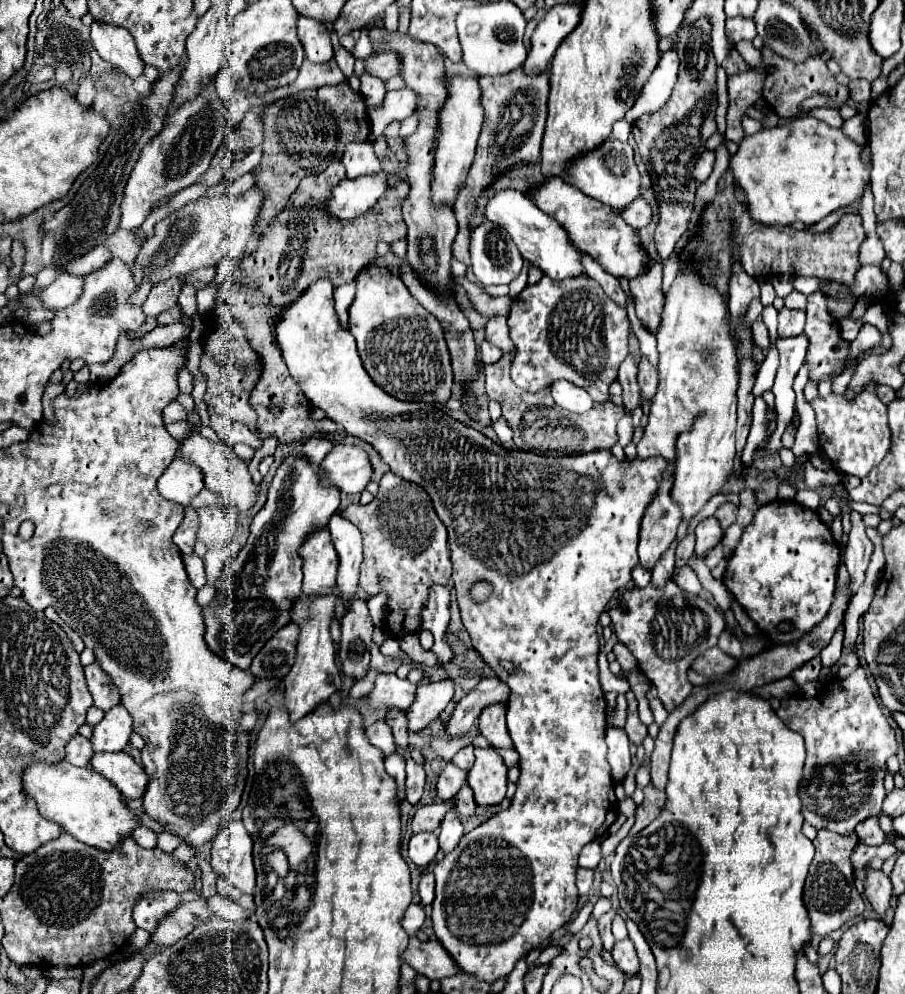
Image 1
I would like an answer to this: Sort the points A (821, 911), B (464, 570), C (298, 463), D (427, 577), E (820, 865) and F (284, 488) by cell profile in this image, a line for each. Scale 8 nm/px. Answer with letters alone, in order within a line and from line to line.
A E
B
C F
D

